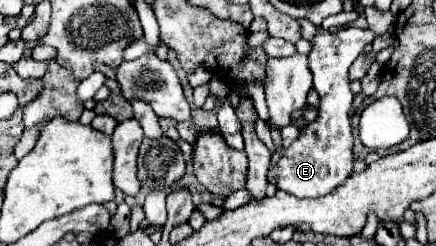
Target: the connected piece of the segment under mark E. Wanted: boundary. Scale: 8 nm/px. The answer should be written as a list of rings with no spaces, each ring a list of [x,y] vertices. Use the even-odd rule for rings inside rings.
[[[354,26],[344,28],[338,34],[330,34],[318,28],[316,38],[312,40],[312,52],[308,54],[310,72],[314,74],[314,90],[320,94],[318,118],[300,132],[300,136],[286,148],[278,164],[270,168],[268,182],[272,182],[278,190],[284,190],[298,198],[324,196],[352,174],[354,134],[350,124],[350,108],[354,92],[350,88],[348,72],[362,48],[370,44],[374,36],[376,34],[372,34],[370,30]]]

